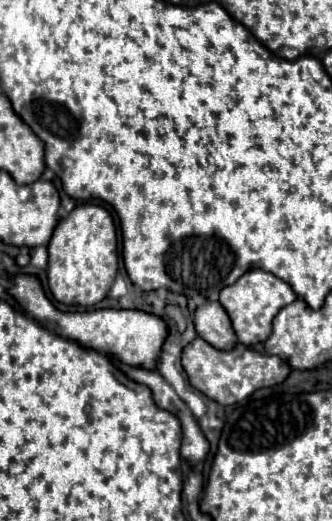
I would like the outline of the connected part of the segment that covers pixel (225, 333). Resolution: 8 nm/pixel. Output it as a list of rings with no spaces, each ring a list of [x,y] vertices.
[[[205,301],[195,309],[195,331],[217,349],[231,349],[237,341],[229,315],[219,301]]]

